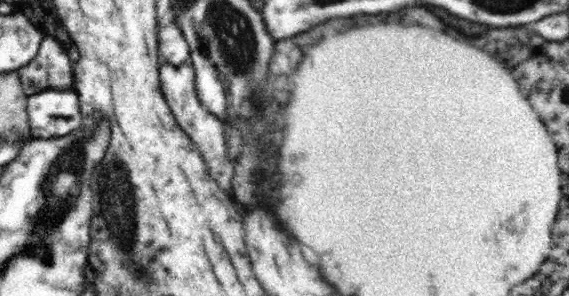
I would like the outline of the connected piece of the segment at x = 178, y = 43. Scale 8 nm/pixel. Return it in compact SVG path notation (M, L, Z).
M175 22L158 28L158 44L162 62L180 66L190 61L189 44Z

